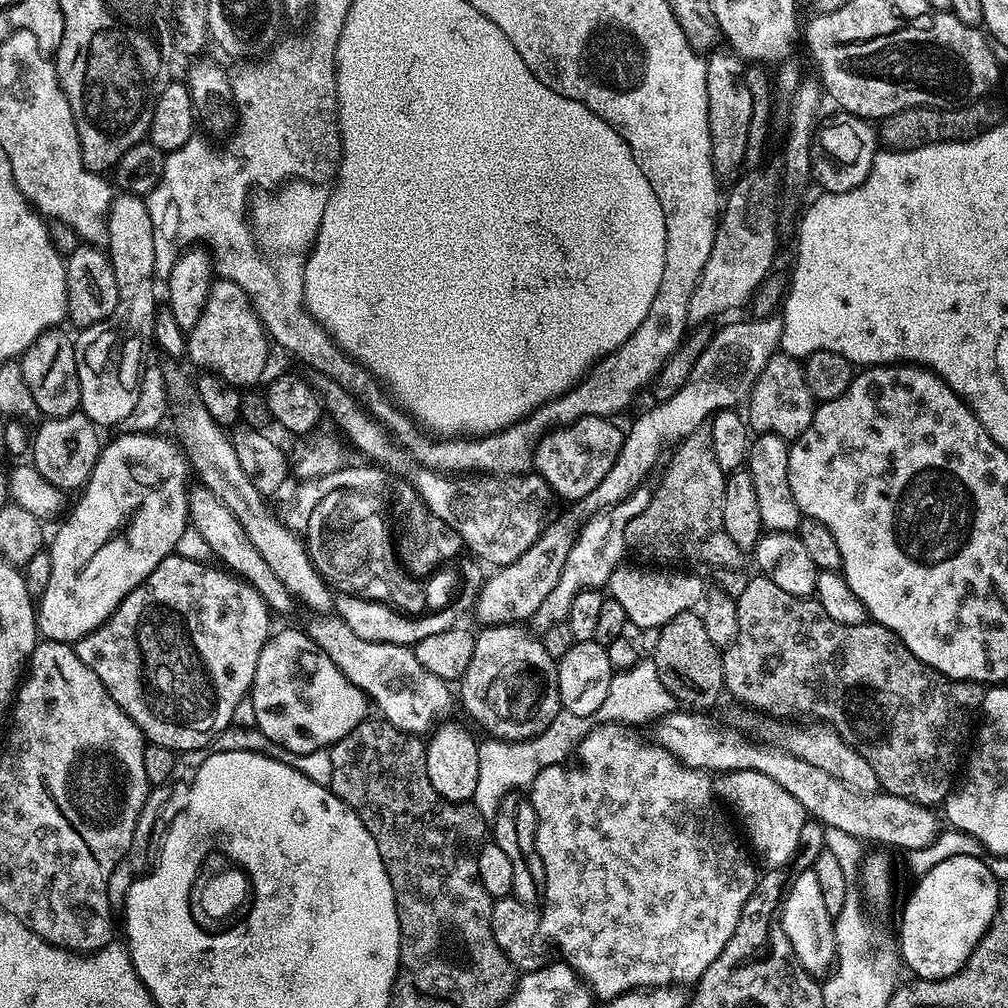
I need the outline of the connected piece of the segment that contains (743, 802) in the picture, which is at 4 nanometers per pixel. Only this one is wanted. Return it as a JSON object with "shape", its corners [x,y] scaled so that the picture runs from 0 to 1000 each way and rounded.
{"shape":[[[744,764],[716,766],[709,771],[708,786],[730,805],[730,810],[742,828],[741,836],[750,840],[749,848],[754,848],[762,859],[778,859],[789,850],[792,827],[796,824],[800,807],[783,786],[768,776],[768,772],[760,772],[760,768]]]}

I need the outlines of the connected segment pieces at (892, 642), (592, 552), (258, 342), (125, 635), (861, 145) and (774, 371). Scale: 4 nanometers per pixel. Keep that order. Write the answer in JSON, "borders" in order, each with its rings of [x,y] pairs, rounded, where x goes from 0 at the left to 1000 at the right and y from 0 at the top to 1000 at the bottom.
{"borders":[[[[750,569],[743,574],[742,580],[740,581],[740,585],[736,585],[736,589],[734,592],[729,595],[730,604],[732,605],[732,629],[730,630],[730,636],[723,642],[717,646],[718,653],[718,682],[720,684],[721,689],[724,691],[727,690],[730,694],[735,694],[738,698],[743,698],[746,702],[755,702],[758,706],[763,706],[766,710],[807,710],[807,715],[816,716],[820,721],[828,724],[830,728],[832,728],[835,733],[844,742],[847,744],[851,744],[851,748],[855,748],[855,752],[859,752],[859,756],[863,756],[863,760],[867,763],[867,768],[871,768],[871,776],[873,777],[874,783],[882,790],[890,790],[891,792],[899,792],[900,794],[905,794],[909,798],[915,798],[918,800],[933,800],[936,799],[937,793],[940,791],[941,786],[945,785],[946,775],[949,773],[950,767],[954,762],[954,750],[952,754],[952,745],[956,742],[956,737],[961,734],[966,726],[966,718],[964,722],[964,713],[967,712],[968,706],[970,707],[975,703],[976,700],[976,688],[978,686],[977,680],[970,679],[966,675],[947,675],[946,673],[942,673],[938,669],[935,669],[931,665],[927,665],[926,663],[922,663],[920,659],[916,659],[911,652],[902,645],[902,643],[897,640],[896,637],[890,633],[886,627],[881,624],[879,621],[875,621],[874,619],[870,619],[868,617],[858,617],[852,619],[851,621],[835,621],[835,617],[827,617],[827,613],[823,613],[823,609],[819,609],[819,605],[815,605],[815,601],[810,594],[803,593],[800,591],[789,591],[788,589],[780,589],[780,585],[776,585],[776,581],[772,581],[768,576],[766,576],[763,571],[757,569]]],[[[635,479],[620,496],[582,513],[583,517],[580,518],[579,525],[573,528],[573,535],[568,539],[565,550],[562,550],[562,562],[554,573],[554,581],[550,581],[546,589],[542,589],[542,597],[538,597],[538,601],[534,601],[534,605],[528,610],[529,620],[533,619],[536,623],[544,623],[547,619],[559,620],[565,605],[565,597],[569,597],[578,583],[598,584],[602,580],[606,570],[620,555],[618,552],[621,552],[621,522],[645,502],[648,487],[646,479]]],[[[215,277],[211,281],[206,302],[200,308],[192,326],[192,353],[201,366],[213,369],[235,383],[254,383],[266,365],[268,334],[250,298],[227,278]]],[[[174,550],[167,552],[161,558],[157,558],[157,562],[143,574],[143,578],[138,579],[117,600],[113,609],[104,619],[94,623],[92,627],[85,629],[80,635],[76,635],[73,640],[77,653],[81,653],[81,657],[85,657],[85,661],[89,661],[89,665],[93,665],[93,669],[97,669],[97,673],[101,673],[101,681],[105,681],[109,692],[113,692],[113,696],[117,696],[121,705],[139,721],[139,727],[143,730],[144,735],[157,740],[165,740],[169,745],[176,748],[196,744],[197,742],[205,743],[215,728],[227,722],[236,696],[245,691],[250,686],[257,647],[264,641],[272,623],[270,622],[271,612],[268,610],[266,598],[258,592],[256,585],[249,583],[238,571],[223,565],[221,563],[218,563],[218,564],[213,563],[213,562],[218,563],[210,558],[190,557],[188,554],[181,554]]],[[[833,113],[826,123],[814,122],[809,135],[809,143],[806,145],[806,172],[808,179],[814,183],[817,190],[838,190],[847,188],[857,181],[865,168],[865,158],[871,150],[871,131],[862,120],[854,115],[842,115]]],[[[774,347],[764,355],[764,359],[760,359],[752,379],[746,384],[746,391],[740,398],[740,417],[751,430],[766,429],[785,438],[805,426],[806,412],[811,404],[811,398],[804,391],[804,383],[800,383],[797,360]]]]}

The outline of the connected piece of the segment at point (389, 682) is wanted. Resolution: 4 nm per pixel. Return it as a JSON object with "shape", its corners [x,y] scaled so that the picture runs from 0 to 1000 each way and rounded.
{"shape":[[[329,609],[311,615],[313,616],[308,624],[310,636],[322,647],[348,682],[361,687],[371,702],[377,705],[374,707],[386,718],[406,728],[425,728],[445,713],[448,694],[450,698],[449,684],[448,687],[444,684],[447,683],[445,676],[435,673],[435,669],[427,669],[427,665],[415,657],[412,646],[406,640],[363,637],[363,633],[355,633],[341,615]]]}

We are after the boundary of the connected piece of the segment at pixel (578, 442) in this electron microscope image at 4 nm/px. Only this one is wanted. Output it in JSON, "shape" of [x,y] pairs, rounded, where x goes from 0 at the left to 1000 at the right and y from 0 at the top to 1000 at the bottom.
{"shape":[[[574,413],[568,421],[558,421],[532,438],[530,445],[531,467],[544,479],[553,493],[578,497],[580,492],[601,474],[605,462],[611,456],[620,426],[601,413]]]}

